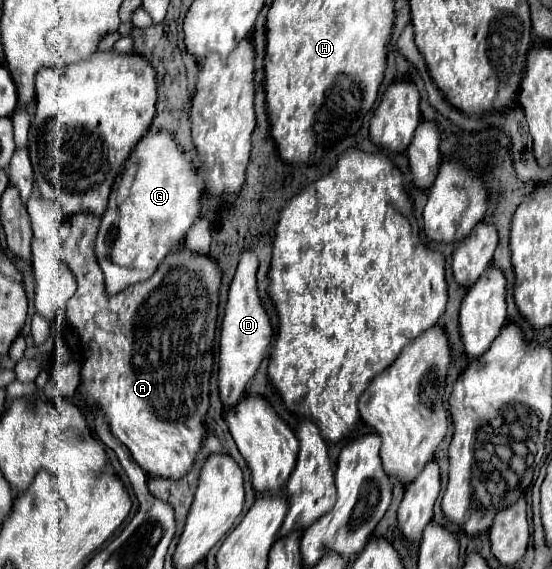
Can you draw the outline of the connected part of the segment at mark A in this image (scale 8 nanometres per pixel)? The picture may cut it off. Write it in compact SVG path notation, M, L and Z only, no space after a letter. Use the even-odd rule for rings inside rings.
M78 213L78 215L72 215L68 217L66 221L62 221L60 225L60 237L62 237L62 249L58 253L60 261L66 263L66 267L74 273L76 281L78 281L78 289L76 293L68 299L68 307L66 307L66 323L70 323L70 327L76 331L78 339L80 339L80 351L84 353L84 365L82 365L82 371L80 371L80 385L78 385L78 391L84 395L86 393L86 399L88 403L96 403L104 409L106 413L106 421L108 421L108 427L112 431L112 435L126 445L126 449L130 451L132 459L152 477L162 477L162 479L172 479L172 481L178 481L182 475L186 475L186 471L190 469L190 465L194 463L196 459L196 453L200 449L200 443L204 439L204 415L208 411L208 393L210 393L210 375L212 375L212 367L214 367L214 337L216 337L216 319L218 319L218 291L220 291L220 265L208 257L208 255L200 255L200 253L194 253L190 251L186 245L182 245L178 251L172 251L170 255L166 255L166 259L162 259L162 263L158 265L156 273L142 281L142 283L136 283L116 295L108 295L106 291L106 285L104 285L104 275L102 275L102 269L98 265L98 259L96 259L96 253L94 253L94 239L98 235L98 225L100 225L100 215L86 215L86 213Z

